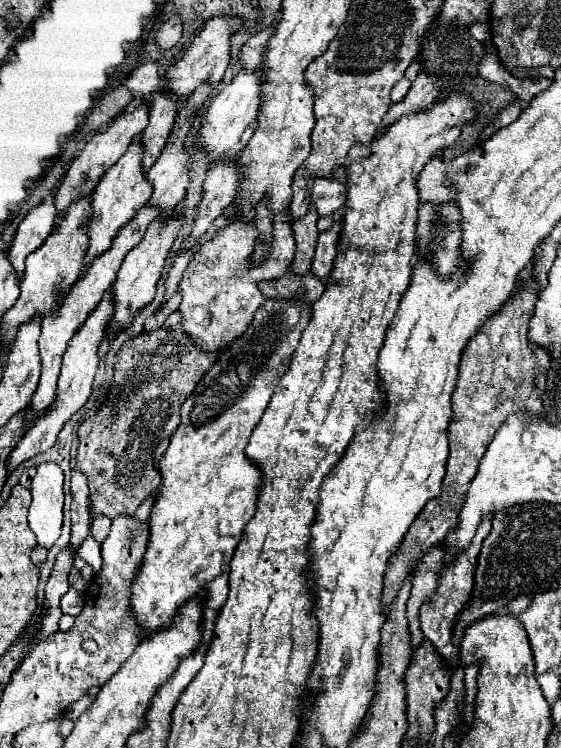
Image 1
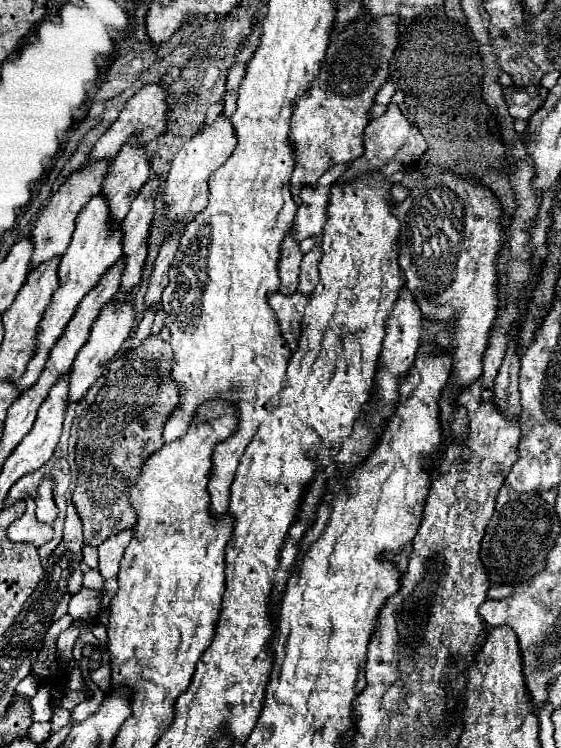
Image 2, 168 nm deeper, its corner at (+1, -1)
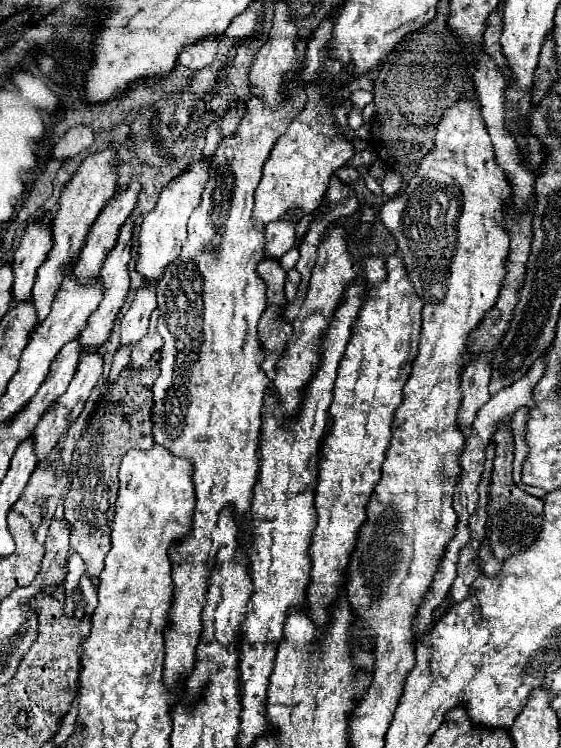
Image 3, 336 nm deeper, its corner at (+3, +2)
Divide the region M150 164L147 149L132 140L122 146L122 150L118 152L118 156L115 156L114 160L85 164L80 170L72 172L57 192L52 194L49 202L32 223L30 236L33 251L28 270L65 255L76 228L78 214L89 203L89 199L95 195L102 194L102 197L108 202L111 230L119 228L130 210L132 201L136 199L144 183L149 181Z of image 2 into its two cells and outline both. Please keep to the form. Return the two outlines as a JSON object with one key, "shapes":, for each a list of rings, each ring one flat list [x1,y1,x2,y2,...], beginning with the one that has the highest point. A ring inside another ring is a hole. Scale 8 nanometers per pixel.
{"shapes":[[[133,140,122,146,118,156,111,160,100,190,110,208,111,230,121,226,132,201,149,181,150,164,147,149]],[[101,161,94,164,85,164,80,170,72,172,57,192,52,194,49,202,39,212,40,214,35,218,35,222,32,223,30,236,33,242,33,251,28,270,65,255,76,228,78,214,89,203,89,199,100,194,102,180,106,176,110,162]]]}

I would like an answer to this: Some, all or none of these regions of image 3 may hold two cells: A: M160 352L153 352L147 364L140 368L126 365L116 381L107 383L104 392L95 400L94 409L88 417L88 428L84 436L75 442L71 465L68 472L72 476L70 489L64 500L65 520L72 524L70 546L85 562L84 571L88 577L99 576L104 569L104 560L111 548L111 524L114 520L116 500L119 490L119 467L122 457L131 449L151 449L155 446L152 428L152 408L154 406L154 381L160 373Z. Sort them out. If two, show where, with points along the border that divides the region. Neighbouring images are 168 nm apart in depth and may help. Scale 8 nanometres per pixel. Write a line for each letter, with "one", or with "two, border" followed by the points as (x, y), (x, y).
A: one

